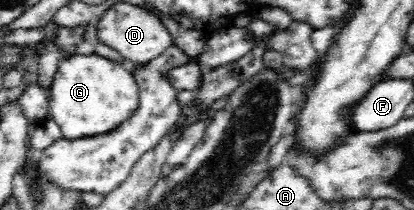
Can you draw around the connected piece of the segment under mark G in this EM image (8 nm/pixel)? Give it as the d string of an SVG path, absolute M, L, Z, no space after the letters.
M96 53L62 59L50 86L49 116L60 127L66 140L113 133L138 110L139 87L132 69Z

